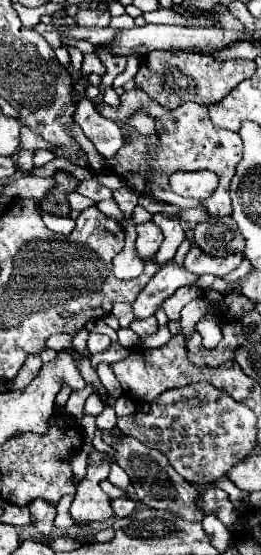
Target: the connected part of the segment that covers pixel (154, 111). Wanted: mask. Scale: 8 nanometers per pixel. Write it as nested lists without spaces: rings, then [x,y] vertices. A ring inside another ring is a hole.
[[[127,91],[125,95],[121,95],[121,107],[119,109],[113,109],[107,103],[101,103],[97,107],[97,111],[103,117],[111,119],[111,121],[123,121],[127,125],[127,129],[129,129],[129,143],[125,143],[125,147],[119,151],[117,157],[107,159],[107,163],[109,163],[109,167],[115,173],[119,173],[121,177],[125,177],[135,191],[145,193],[145,195],[149,195],[155,201],[171,203],[171,205],[177,205],[177,207],[197,207],[197,205],[203,205],[207,209],[207,213],[213,215],[213,217],[231,215],[229,181],[233,177],[233,171],[237,167],[237,161],[241,159],[241,137],[239,137],[239,133],[225,131],[225,129],[213,125],[211,119],[209,119],[209,113],[207,113],[207,107],[205,105],[185,103],[185,105],[177,107],[175,111],[167,111],[157,101],[153,101],[145,91]],[[137,109],[143,109],[153,119],[159,119],[163,123],[165,131],[163,133],[153,133],[151,137],[137,135],[127,125],[131,113],[137,111]],[[139,143],[141,145],[145,143],[145,153],[141,153],[141,155],[145,157],[143,163],[147,163],[147,165],[141,165],[139,171],[135,171],[135,173],[127,173],[127,171],[121,169],[119,157],[125,155],[125,153],[139,153],[139,149],[137,149]],[[197,169],[211,169],[211,171],[215,171],[219,175],[219,187],[215,189],[213,197],[209,197],[205,201],[195,201],[195,199],[185,199],[185,197],[175,195],[171,191],[171,187],[169,187],[169,175],[173,175],[175,171],[197,171]]]

